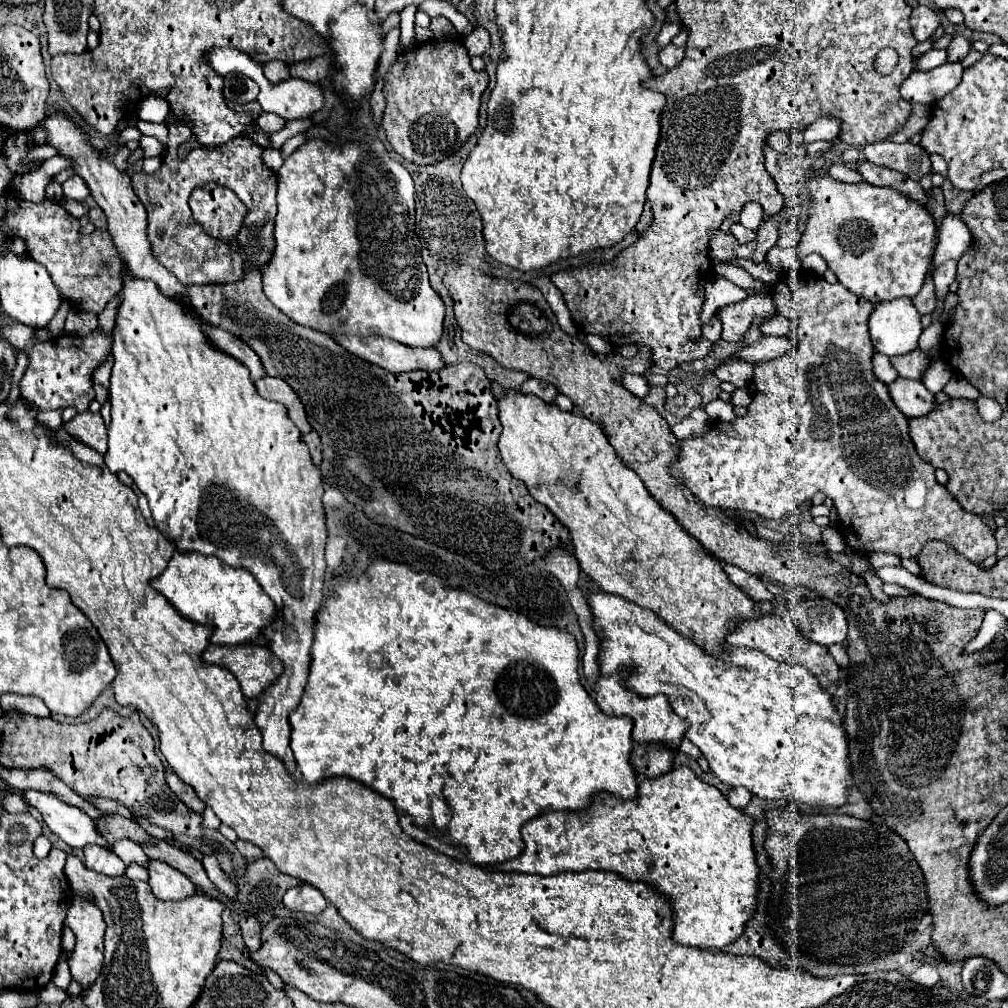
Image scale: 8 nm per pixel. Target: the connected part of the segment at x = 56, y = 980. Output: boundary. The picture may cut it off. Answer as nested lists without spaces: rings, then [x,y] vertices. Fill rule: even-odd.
[[[67,961],[59,962],[53,975],[56,976],[53,976],[51,981],[55,984],[55,986],[63,990],[67,990],[72,980]]]

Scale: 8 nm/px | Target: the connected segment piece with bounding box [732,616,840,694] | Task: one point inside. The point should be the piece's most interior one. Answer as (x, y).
(769, 634)

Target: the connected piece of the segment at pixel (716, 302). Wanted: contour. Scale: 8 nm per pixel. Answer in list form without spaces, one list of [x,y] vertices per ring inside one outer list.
[[[716,276],[714,282],[710,282],[706,286],[706,306],[700,314],[700,321],[702,326],[710,322],[712,314],[726,306],[726,304],[734,304],[734,302],[740,302],[740,300],[746,300],[750,296],[750,292],[746,292],[744,288],[738,288],[736,284],[732,284],[730,280],[722,278],[722,276]]]

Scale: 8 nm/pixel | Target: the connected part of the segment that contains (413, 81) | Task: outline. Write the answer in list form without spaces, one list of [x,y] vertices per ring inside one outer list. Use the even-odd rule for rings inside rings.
[[[430,38],[410,50],[400,52],[396,62],[384,76],[386,112],[382,128],[386,130],[394,152],[414,164],[434,164],[442,160],[446,152],[452,152],[452,148],[460,148],[478,126],[480,98],[488,88],[488,82],[490,78],[486,72],[476,72],[472,68],[468,50],[464,48],[460,38]]]

